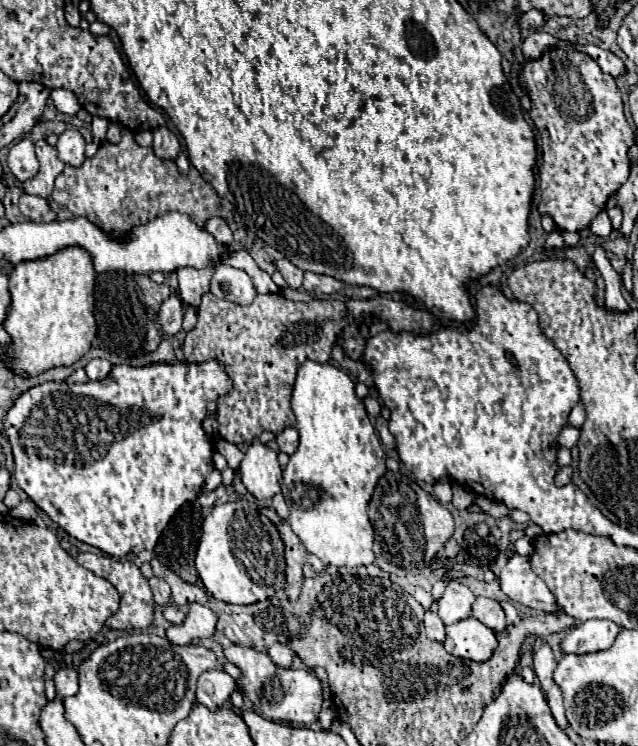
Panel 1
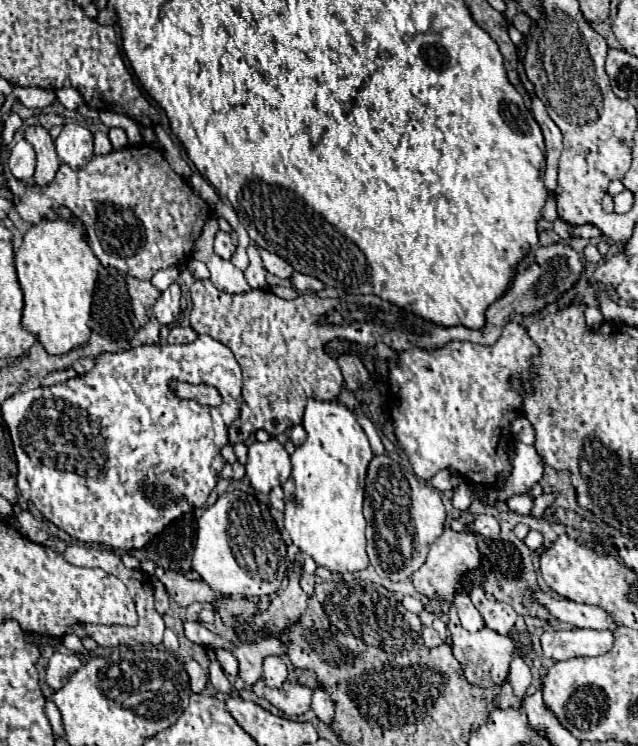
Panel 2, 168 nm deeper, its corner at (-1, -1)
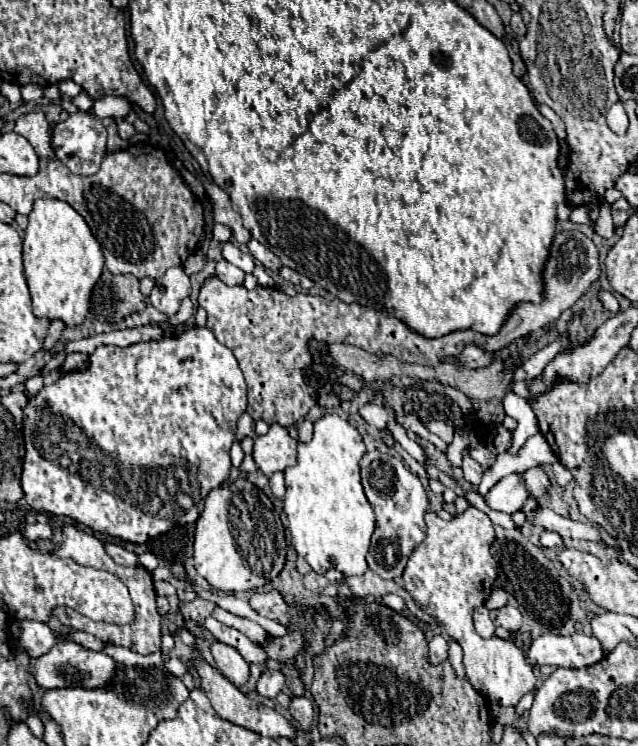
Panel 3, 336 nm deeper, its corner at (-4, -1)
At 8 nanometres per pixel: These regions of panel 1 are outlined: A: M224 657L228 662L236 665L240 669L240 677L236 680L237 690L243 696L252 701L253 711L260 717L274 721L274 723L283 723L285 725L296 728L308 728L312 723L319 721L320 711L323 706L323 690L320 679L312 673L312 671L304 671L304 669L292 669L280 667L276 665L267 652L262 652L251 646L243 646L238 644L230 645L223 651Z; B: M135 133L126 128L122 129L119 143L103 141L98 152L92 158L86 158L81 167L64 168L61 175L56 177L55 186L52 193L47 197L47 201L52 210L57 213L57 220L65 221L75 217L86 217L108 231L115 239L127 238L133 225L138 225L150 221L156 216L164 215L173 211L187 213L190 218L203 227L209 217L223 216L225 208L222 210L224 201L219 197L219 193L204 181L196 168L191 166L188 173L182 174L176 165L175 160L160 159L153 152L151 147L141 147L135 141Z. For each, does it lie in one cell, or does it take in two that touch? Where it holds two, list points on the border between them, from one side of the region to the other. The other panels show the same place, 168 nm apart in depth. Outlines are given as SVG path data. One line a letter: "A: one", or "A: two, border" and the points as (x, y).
A: one
B: one

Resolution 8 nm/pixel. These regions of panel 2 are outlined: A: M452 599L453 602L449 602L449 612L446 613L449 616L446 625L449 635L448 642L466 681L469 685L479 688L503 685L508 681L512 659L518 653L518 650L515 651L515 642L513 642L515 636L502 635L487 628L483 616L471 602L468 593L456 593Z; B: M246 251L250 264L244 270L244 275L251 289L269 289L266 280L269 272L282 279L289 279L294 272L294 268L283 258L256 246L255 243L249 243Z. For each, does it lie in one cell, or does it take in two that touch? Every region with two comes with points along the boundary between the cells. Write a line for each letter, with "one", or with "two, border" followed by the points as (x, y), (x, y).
A: two, border (453, 600), (458, 619), (462, 625), (472, 632), (485, 627)
B: two, border (258, 247), (257, 253), (267, 272)

